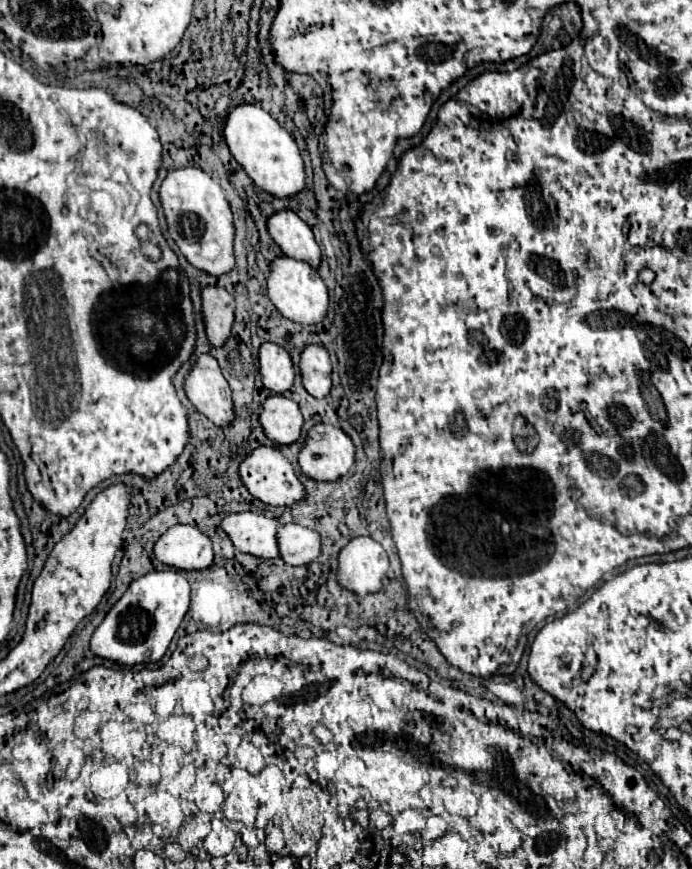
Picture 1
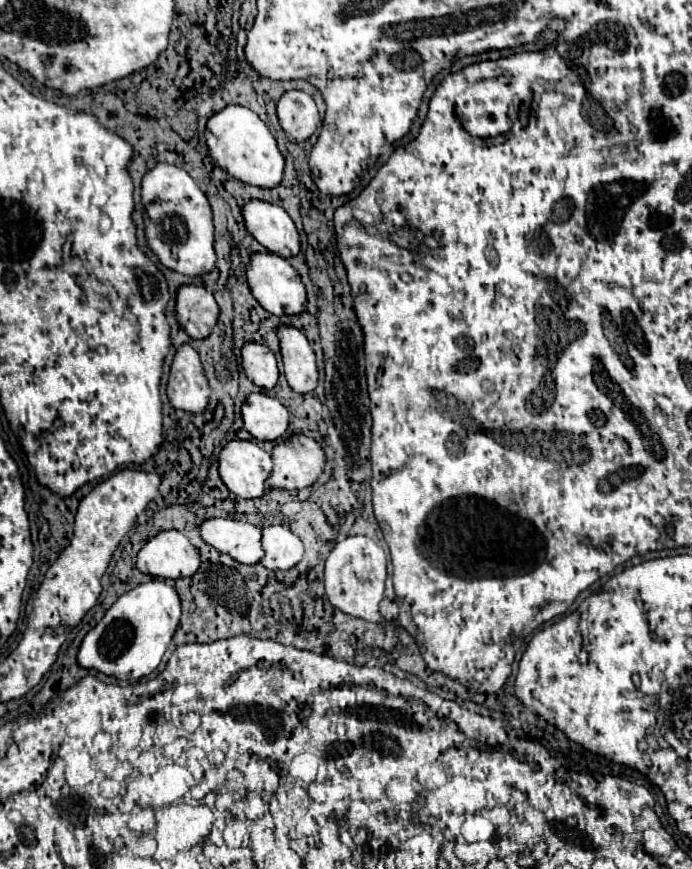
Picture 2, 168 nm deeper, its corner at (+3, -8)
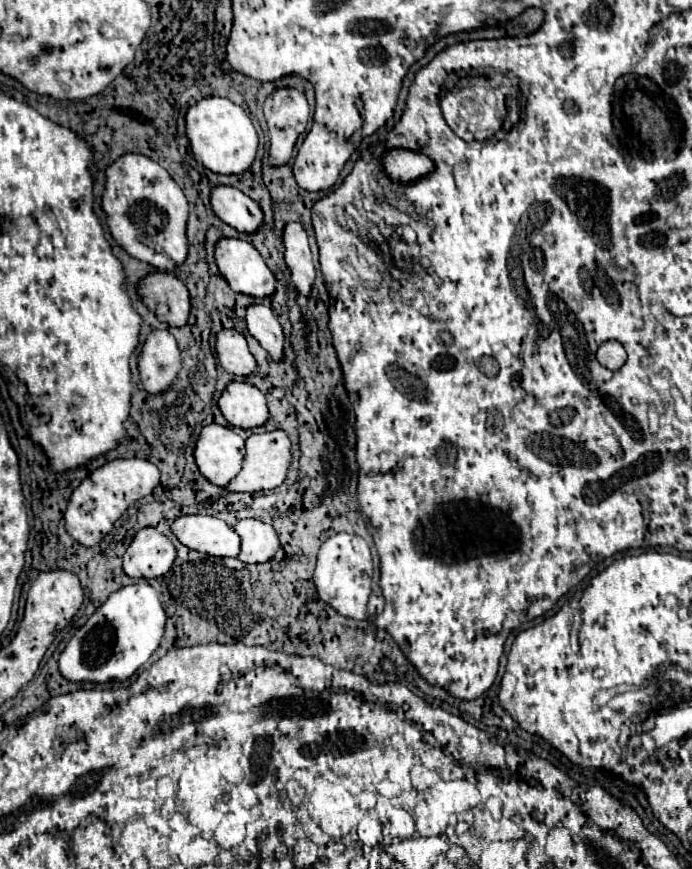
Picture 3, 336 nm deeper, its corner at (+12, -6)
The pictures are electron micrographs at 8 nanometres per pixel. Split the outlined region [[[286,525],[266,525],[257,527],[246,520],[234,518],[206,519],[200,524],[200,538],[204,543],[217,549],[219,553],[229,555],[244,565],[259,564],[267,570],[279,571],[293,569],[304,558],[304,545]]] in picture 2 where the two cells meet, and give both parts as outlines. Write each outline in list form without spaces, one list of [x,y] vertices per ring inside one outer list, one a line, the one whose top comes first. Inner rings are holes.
[[[234,518],[206,519],[199,528],[204,543],[229,555],[244,565],[259,564],[263,559],[262,530],[246,520]]]
[[[266,525],[262,527],[263,559],[259,565],[267,570],[293,569],[304,558],[304,545],[286,525]]]

